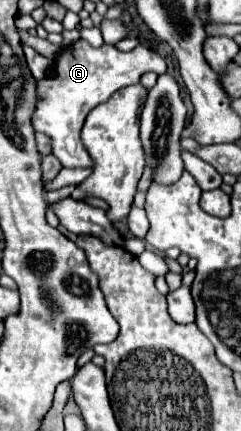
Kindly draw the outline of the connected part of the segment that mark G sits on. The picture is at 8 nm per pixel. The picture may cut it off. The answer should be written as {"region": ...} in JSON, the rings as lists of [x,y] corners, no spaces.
{"region":[[[80,38],[74,44],[70,44],[64,50],[60,50],[58,58],[54,60],[52,72],[44,80],[40,80],[36,84],[36,110],[32,114],[32,126],[34,126],[36,132],[42,132],[42,134],[50,136],[52,154],[60,160],[60,164],[64,168],[92,168],[94,166],[88,150],[84,148],[84,144],[80,140],[80,130],[84,126],[84,120],[86,120],[88,112],[94,106],[106,102],[116,90],[132,86],[132,84],[138,84],[138,80],[140,80],[140,76],[144,72],[164,74],[166,72],[166,62],[164,62],[164,58],[160,54],[156,54],[154,50],[150,50],[150,48],[142,46],[142,44],[138,44],[132,52],[120,52],[116,46],[108,46],[108,44],[102,44],[100,48],[92,48],[86,40]]]}

